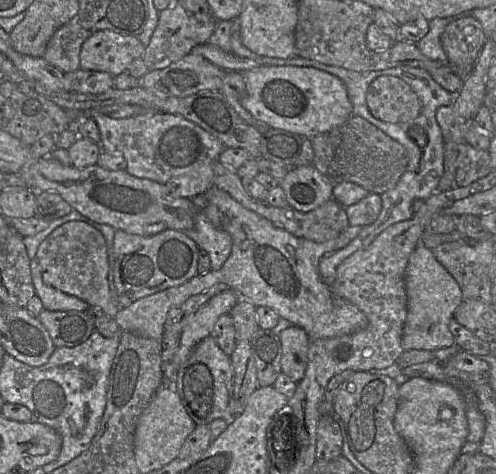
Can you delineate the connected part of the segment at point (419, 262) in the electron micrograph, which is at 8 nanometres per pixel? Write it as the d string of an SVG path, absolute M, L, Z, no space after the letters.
M419 244L411 253L404 274L407 316L401 347L406 350L436 351L455 344L449 324L462 299L461 289L452 275L436 259L431 249Z

